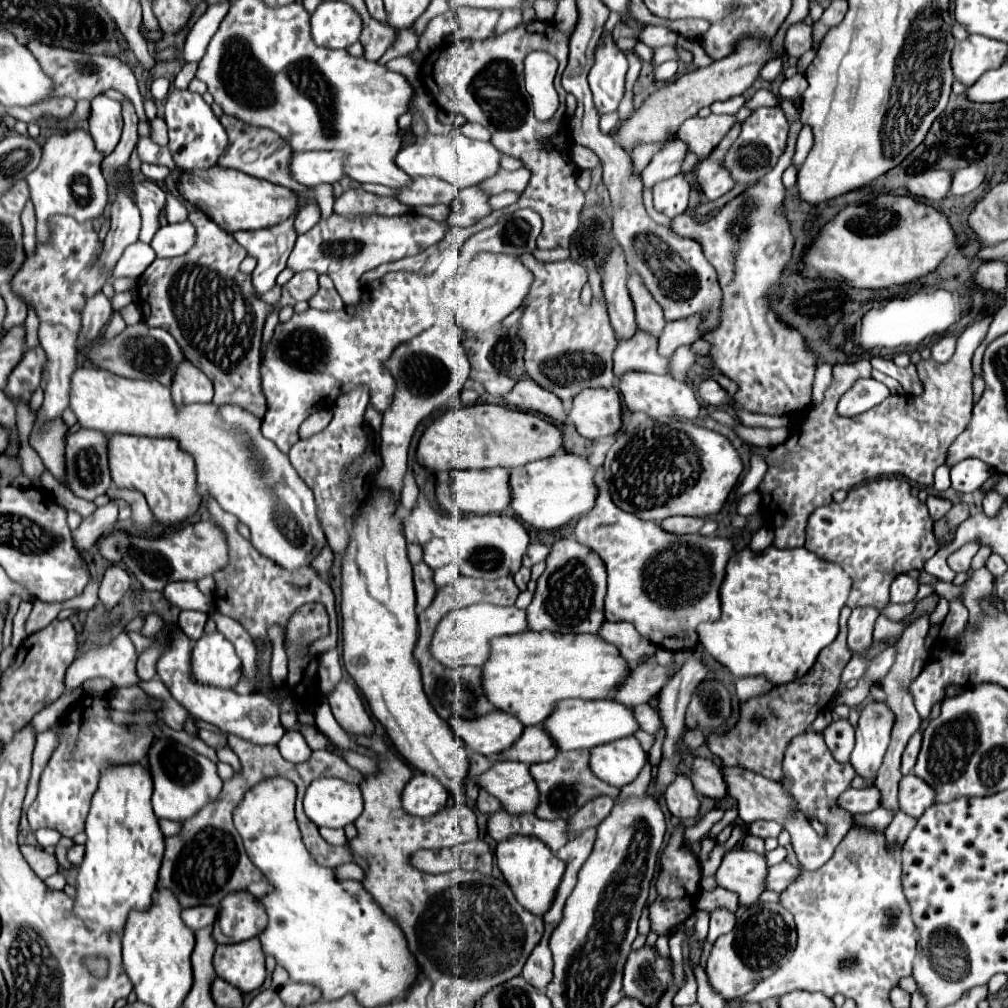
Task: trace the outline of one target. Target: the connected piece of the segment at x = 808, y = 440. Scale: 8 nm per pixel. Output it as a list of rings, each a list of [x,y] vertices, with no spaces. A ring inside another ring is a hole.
[[[989,319],[977,321],[969,325],[957,339],[957,351],[947,363],[937,363],[933,359],[921,361],[917,365],[919,377],[923,381],[925,391],[919,397],[889,397],[885,403],[857,415],[857,417],[837,417],[835,407],[839,403],[842,395],[846,393],[859,379],[871,377],[872,365],[869,359],[859,359],[853,363],[843,363],[833,367],[833,383],[825,391],[825,399],[821,405],[813,405],[807,411],[805,423],[795,427],[793,435],[779,447],[759,447],[755,449],[761,453],[769,465],[769,471],[765,479],[759,485],[759,493],[769,491],[769,501],[765,503],[767,509],[771,511],[771,527],[775,531],[775,541],[773,545],[779,549],[795,549],[805,545],[805,525],[813,509],[821,505],[831,503],[831,495],[837,489],[849,491],[851,487],[863,483],[865,479],[875,479],[875,477],[889,477],[889,475],[903,475],[911,481],[917,481],[921,485],[933,485],[933,471],[937,469],[937,457],[939,465],[947,461],[947,449],[961,433],[969,419],[971,419],[971,409],[973,409],[973,389],[971,389],[971,379],[973,379],[973,369],[971,369],[971,359],[979,343],[983,341],[987,327],[991,323]]]

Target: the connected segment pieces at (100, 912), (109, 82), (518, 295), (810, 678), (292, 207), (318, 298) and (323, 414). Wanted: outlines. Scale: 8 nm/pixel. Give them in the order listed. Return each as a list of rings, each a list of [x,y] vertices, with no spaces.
[[[121,765],[121,769],[105,769],[101,787],[95,791],[91,811],[85,821],[85,857],[77,873],[77,895],[73,913],[89,931],[123,933],[131,911],[147,911],[157,889],[163,833],[159,829],[149,797],[153,781],[145,773],[145,765]]]
[[[31,39],[27,41],[27,49],[33,53],[33,57],[39,61],[43,73],[47,77],[51,77],[53,81],[53,87],[51,87],[51,93],[47,95],[45,101],[49,99],[61,99],[61,97],[71,97],[73,101],[81,101],[81,99],[87,99],[91,101],[93,97],[101,95],[105,89],[117,89],[125,95],[129,95],[129,99],[133,101],[133,105],[137,107],[137,117],[139,121],[147,121],[147,115],[143,111],[143,97],[139,93],[139,87],[137,87],[137,79],[133,75],[133,71],[123,63],[119,61],[117,57],[107,57],[107,55],[83,55],[83,53],[77,53],[77,51],[69,51],[69,49],[63,49],[63,47],[53,47],[53,45],[45,45],[37,39]]]
[[[481,253],[481,257],[475,257],[469,263],[469,269],[457,277],[447,291],[451,293],[453,315],[461,329],[481,333],[499,325],[509,313],[513,313],[529,293],[531,283],[533,273],[529,273],[529,269],[525,269],[517,257]]]
[[[843,607],[841,619],[839,619],[839,635],[837,639],[827,645],[815,665],[797,681],[775,685],[771,691],[751,697],[747,701],[741,701],[739,705],[739,719],[737,723],[725,731],[725,733],[709,733],[707,735],[707,747],[709,751],[721,759],[725,767],[741,767],[749,769],[753,773],[759,773],[771,781],[783,779],[783,757],[785,749],[791,743],[793,737],[805,733],[819,711],[827,707],[827,703],[833,701],[837,687],[841,683],[841,671],[849,663],[851,653],[847,649],[847,619],[851,615],[849,607]]]
[[[225,167],[207,169],[205,173],[183,173],[177,187],[189,203],[197,205],[203,213],[209,215],[209,219],[213,219],[221,229],[227,229],[229,233],[239,229],[269,229],[289,219],[309,203],[303,201],[303,197],[293,189]]]
[[[321,275],[319,277],[319,291],[309,299],[309,307],[315,307],[315,309],[343,309],[345,303],[343,303],[341,295],[337,293],[337,289],[333,287],[333,283],[329,281],[329,277]]]
[[[329,409],[313,413],[309,419],[305,419],[305,425],[301,425],[301,439],[307,439],[307,437],[311,437],[311,433],[317,433],[317,431],[325,429],[329,425],[329,421],[331,421],[331,411]]]

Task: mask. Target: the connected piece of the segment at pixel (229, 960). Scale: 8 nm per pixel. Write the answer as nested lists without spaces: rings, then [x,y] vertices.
[[[257,939],[217,945],[213,967],[217,975],[243,993],[259,989],[265,981],[265,955]]]

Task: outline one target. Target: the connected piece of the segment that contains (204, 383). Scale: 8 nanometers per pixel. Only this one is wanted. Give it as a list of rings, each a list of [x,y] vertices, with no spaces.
[[[183,361],[177,377],[171,385],[171,395],[175,407],[183,407],[189,403],[211,403],[213,401],[213,385],[205,373],[201,373],[189,361]]]

